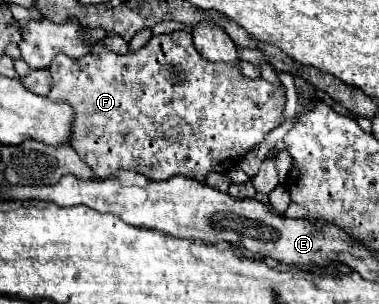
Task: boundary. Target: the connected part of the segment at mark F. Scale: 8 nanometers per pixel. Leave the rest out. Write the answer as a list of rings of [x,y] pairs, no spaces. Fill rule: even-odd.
[[[189,31],[155,35],[145,47],[125,55],[105,49],[71,59],[59,53],[53,57],[49,71],[53,85],[47,97],[73,107],[75,119],[69,143],[99,179],[113,177],[117,171],[127,169],[153,181],[183,175],[205,183],[205,177],[213,171],[227,173],[247,151],[257,147],[271,129],[285,121],[287,95],[281,83],[249,79],[229,63],[203,59],[195,51]]]

